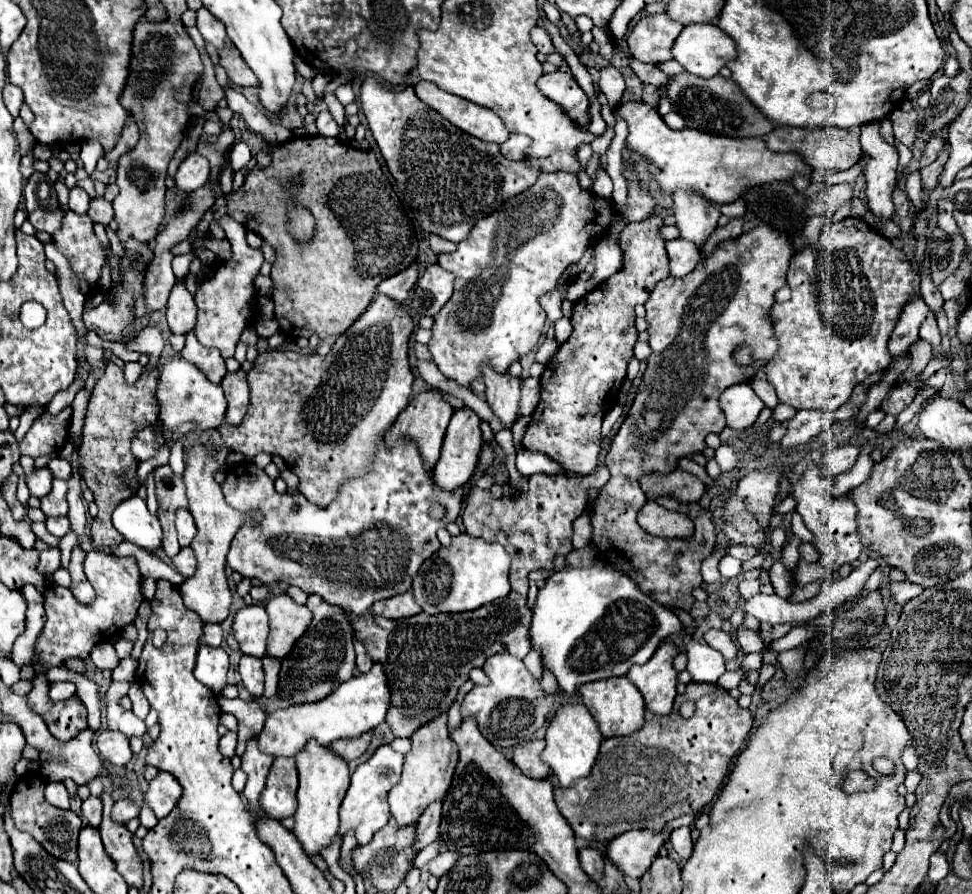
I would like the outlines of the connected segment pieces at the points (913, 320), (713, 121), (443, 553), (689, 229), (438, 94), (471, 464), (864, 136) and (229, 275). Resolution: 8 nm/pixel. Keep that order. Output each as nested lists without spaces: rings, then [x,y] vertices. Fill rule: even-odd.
[[[914,295],[914,299],[910,299],[898,319],[898,325],[890,337],[890,355],[896,359],[902,353],[908,351],[908,347],[918,339],[918,329],[920,325],[926,321],[930,309],[924,303],[922,295]]]
[[[692,73],[672,75],[666,83],[666,95],[672,101],[672,109],[684,117],[690,129],[698,129],[708,135],[720,137],[762,137],[774,129],[770,121],[766,121],[760,111],[740,93],[738,85],[732,79],[716,75],[712,79],[702,79]]]
[[[460,533],[452,537],[452,543],[448,547],[440,547],[436,555],[420,565],[412,583],[412,591],[416,603],[428,615],[474,611],[510,593],[508,569],[510,555],[500,543],[486,543],[484,539],[474,539],[468,533]]]
[[[684,189],[676,191],[672,199],[674,199],[674,217],[676,217],[676,227],[680,229],[680,237],[694,243],[696,247],[702,247],[710,237],[710,233],[716,229],[720,217],[718,207],[706,201],[704,197]]]
[[[418,81],[414,85],[416,95],[432,109],[436,109],[444,119],[448,119],[458,129],[492,143],[504,143],[508,139],[508,131],[502,119],[490,109],[472,103],[468,99],[460,99],[458,95],[446,93],[430,81]]]
[[[458,409],[454,411],[450,425],[446,429],[446,437],[442,443],[442,455],[440,461],[434,467],[434,485],[442,491],[454,491],[460,485],[464,485],[478,463],[478,453],[482,447],[482,433],[480,433],[480,417],[472,409]]]
[[[868,123],[862,127],[860,145],[864,151],[862,175],[866,179],[866,197],[868,209],[878,219],[892,219],[892,191],[896,187],[896,169],[898,169],[898,151],[880,135],[878,123]]]
[[[224,215],[220,219],[220,227],[226,233],[226,239],[232,245],[232,259],[218,265],[214,269],[214,275],[208,281],[202,281],[196,291],[196,305],[198,305],[198,321],[194,327],[194,333],[198,341],[206,347],[216,347],[224,359],[234,355],[236,343],[240,341],[240,333],[256,319],[256,309],[254,309],[254,277],[258,275],[264,257],[262,251],[250,249],[246,243],[246,229],[234,221],[232,217]]]

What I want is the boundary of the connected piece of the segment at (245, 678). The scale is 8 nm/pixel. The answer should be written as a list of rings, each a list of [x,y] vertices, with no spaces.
[[[242,655],[240,665],[238,665],[242,683],[246,691],[254,697],[262,697],[264,693],[264,671],[262,671],[262,661],[250,655]]]

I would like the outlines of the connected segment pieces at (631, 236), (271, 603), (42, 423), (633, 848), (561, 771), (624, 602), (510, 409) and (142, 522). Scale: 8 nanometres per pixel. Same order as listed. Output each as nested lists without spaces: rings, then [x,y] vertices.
[[[650,215],[644,221],[628,223],[622,229],[620,247],[624,253],[624,267],[574,303],[574,331],[546,363],[540,377],[540,401],[522,437],[522,445],[528,451],[542,451],[550,459],[562,463],[566,473],[588,475],[598,465],[600,423],[616,405],[638,335],[634,327],[634,307],[646,303],[654,285],[670,275],[664,239],[658,235],[660,227],[662,219]]]
[[[288,593],[270,597],[266,601],[266,613],[270,617],[268,655],[282,659],[290,653],[298,635],[302,635],[310,625],[312,613],[306,605],[294,603]]]
[[[66,407],[56,417],[52,417],[48,413],[38,417],[32,423],[30,431],[26,433],[24,441],[20,443],[20,453],[36,459],[50,455],[50,451],[60,450],[68,439],[70,415],[72,415],[72,407]]]
[[[626,831],[608,843],[608,859],[630,877],[642,877],[664,845],[664,831]]]
[[[574,703],[564,705],[564,707],[560,707],[556,717],[548,725],[546,749],[542,751],[542,761],[552,767],[552,771],[558,777],[560,787],[566,789],[566,787],[570,787],[570,783],[590,775],[590,771],[596,763],[598,751],[600,751],[600,743],[602,743],[602,735],[600,735],[600,729],[598,729],[594,717],[590,715],[590,711],[584,705],[574,705]]]
[[[596,559],[592,565],[580,569],[568,567],[548,577],[538,593],[530,627],[532,645],[542,649],[542,665],[552,669],[558,685],[570,693],[588,681],[626,675],[632,665],[646,663],[658,645],[670,635],[684,635],[682,621],[670,609],[642,593],[626,573],[610,567],[604,559]]]
[[[484,367],[482,375],[490,409],[500,419],[500,423],[510,429],[510,425],[518,419],[520,411],[520,379],[514,379],[508,373],[496,375],[490,367]]]
[[[138,495],[118,503],[112,513],[114,529],[130,543],[152,551],[162,545],[160,521],[148,511],[146,501]]]

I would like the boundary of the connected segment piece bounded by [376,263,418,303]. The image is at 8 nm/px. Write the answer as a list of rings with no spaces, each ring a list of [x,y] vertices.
[[[416,263],[410,265],[408,269],[392,275],[390,279],[384,279],[380,285],[378,285],[378,293],[394,299],[396,303],[402,303],[406,297],[408,297],[408,291],[412,289],[412,285],[416,283],[418,279],[418,267]]]

